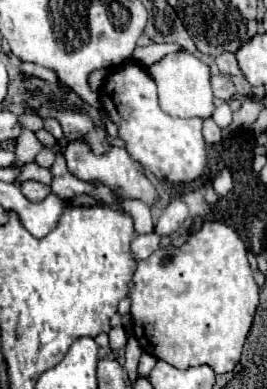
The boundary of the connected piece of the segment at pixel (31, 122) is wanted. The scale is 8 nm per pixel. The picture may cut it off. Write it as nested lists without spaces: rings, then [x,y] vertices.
[[[27,110],[21,114],[21,124],[23,124],[25,128],[33,130],[33,132],[37,132],[37,130],[41,130],[41,128],[43,128],[43,120],[41,120],[39,116],[35,116],[35,114],[31,114],[31,112],[27,112]]]

